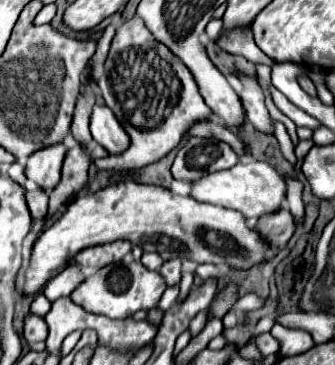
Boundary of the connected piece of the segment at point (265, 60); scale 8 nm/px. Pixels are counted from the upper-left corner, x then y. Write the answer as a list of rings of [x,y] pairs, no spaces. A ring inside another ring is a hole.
[[[247,29],[247,31],[249,31],[249,33],[245,33],[243,39],[231,37],[231,41],[227,41],[227,37],[223,37],[223,33],[221,33],[221,39],[217,41],[217,45],[221,45],[227,53],[243,55],[243,57],[247,57],[247,59],[253,61],[253,63],[263,63],[263,65],[273,67],[275,61],[273,61],[271,57],[267,57],[267,55],[255,45],[255,41],[253,41],[253,37],[251,37],[251,29]]]

